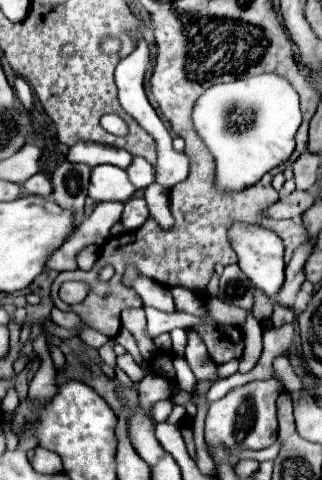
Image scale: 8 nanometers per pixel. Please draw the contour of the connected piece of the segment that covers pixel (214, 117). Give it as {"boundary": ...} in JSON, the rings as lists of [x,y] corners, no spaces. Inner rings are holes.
{"boundary":[[[260,73],[232,83],[210,87],[200,95],[192,109],[192,123],[198,137],[214,157],[214,185],[222,193],[242,191],[262,179],[270,169],[286,163],[294,151],[294,135],[302,123],[300,97],[288,79],[276,73]],[[240,107],[250,111],[254,121],[244,129],[236,131],[230,125],[230,111]]]}

